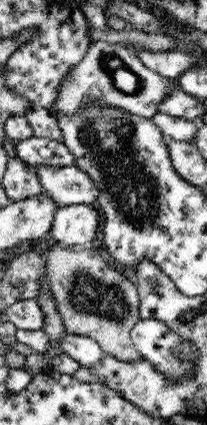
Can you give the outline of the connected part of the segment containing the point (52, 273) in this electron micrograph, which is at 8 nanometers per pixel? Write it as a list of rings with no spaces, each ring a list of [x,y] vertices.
[[[50,240],[40,246],[45,256],[46,284],[66,332],[93,338],[104,354],[121,362],[137,360],[140,354],[130,338],[130,330],[141,319],[135,284],[107,264],[101,250],[92,246],[71,248]]]

